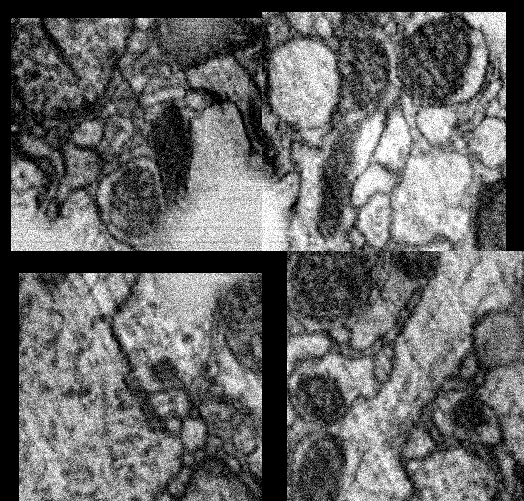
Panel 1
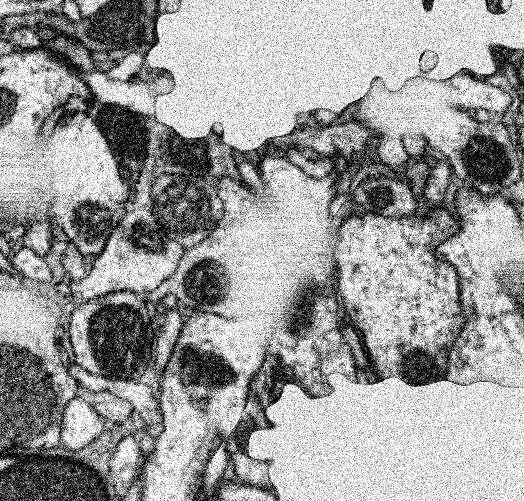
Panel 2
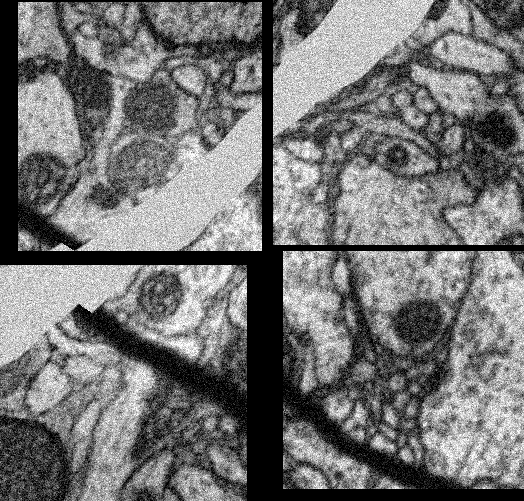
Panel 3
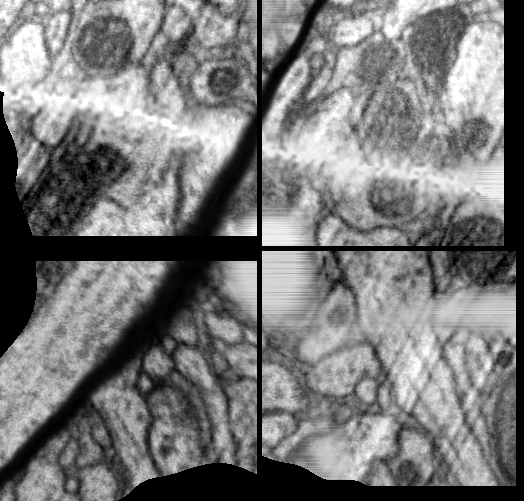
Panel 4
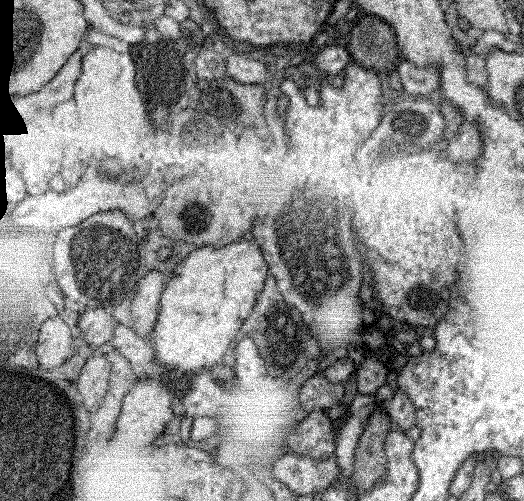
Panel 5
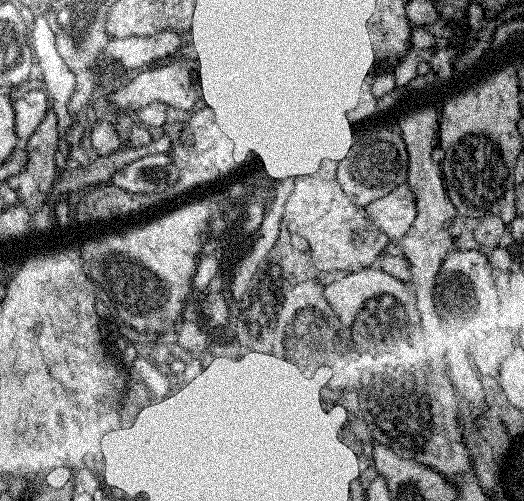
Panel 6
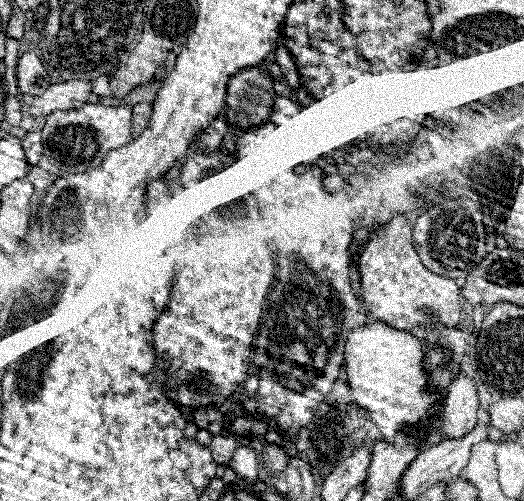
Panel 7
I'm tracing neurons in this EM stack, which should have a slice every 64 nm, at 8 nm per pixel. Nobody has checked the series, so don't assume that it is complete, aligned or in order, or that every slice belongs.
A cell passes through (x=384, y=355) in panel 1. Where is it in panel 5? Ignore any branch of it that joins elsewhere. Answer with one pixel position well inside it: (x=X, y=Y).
(x=477, y=74)

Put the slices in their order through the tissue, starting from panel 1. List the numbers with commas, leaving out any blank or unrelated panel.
1, 7, 5, 4, 2, 3, 6

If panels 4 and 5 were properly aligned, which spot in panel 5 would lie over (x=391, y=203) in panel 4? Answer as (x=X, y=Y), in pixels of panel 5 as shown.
(x=192, y=226)

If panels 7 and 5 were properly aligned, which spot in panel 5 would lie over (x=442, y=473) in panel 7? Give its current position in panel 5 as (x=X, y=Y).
(x=164, y=386)

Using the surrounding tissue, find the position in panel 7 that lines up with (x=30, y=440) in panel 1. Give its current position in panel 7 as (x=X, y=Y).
(x=61, y=443)

